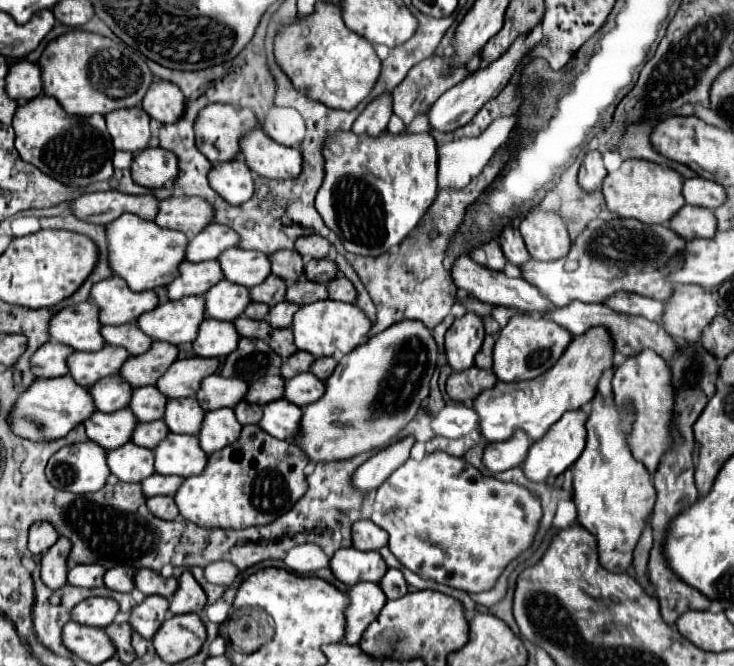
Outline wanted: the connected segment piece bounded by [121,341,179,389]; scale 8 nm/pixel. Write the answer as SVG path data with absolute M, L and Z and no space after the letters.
M155 341L151 349L143 355L129 357L121 367L121 375L137 389L145 385L155 385L161 373L165 373L177 359L179 349L173 343Z

